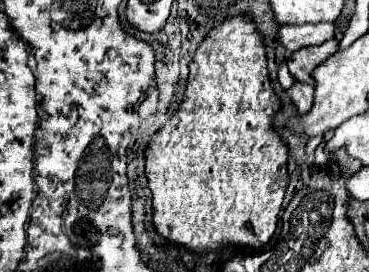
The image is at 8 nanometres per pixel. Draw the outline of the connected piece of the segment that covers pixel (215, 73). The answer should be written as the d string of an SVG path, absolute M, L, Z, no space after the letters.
M234 16L234 20L226 20L224 24L216 26L212 32L208 32L208 36L204 38L204 42L200 44L200 48L196 50L196 54L190 62L190 76L188 76L186 96L184 96L178 112L174 114L174 118L170 118L170 122L164 128L160 128L154 134L154 138L150 140L150 144L146 148L146 178L148 178L148 186L152 190L152 210L154 210L152 222L154 222L154 230L166 242L180 244L182 248L186 248L188 252L194 252L194 254L204 254L204 252L220 250L222 246L228 246L228 244L260 248L272 238L272 234L276 230L278 212L280 212L280 206L282 206L282 200L284 200L284 192L286 192L286 186L288 186L288 174L286 174L288 150L280 142L280 136L270 128L272 114L278 108L280 108L280 100L274 94L270 78L268 78L266 52L264 52L264 46L262 46L262 36L254 28L252 20L242 20L242 16Z

